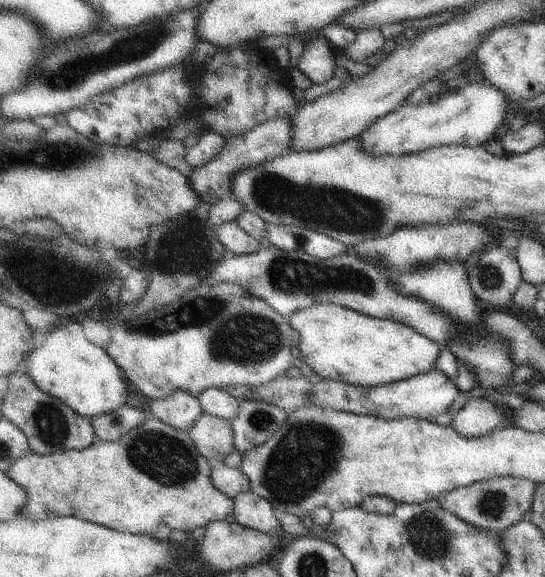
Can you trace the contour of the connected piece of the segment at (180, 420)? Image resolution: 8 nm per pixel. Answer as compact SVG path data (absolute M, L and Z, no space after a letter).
M174 391L167 399L155 399L151 402L153 417L187 433L203 414L199 398L193 397L189 392Z

